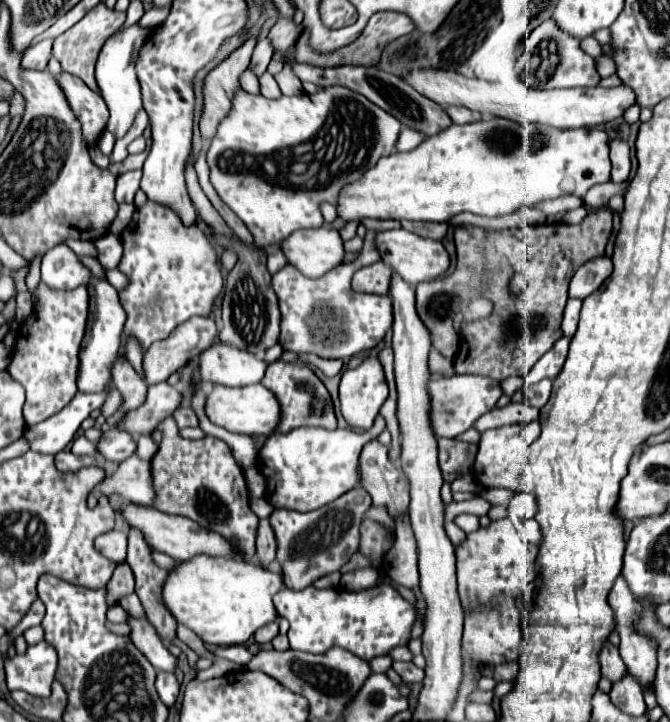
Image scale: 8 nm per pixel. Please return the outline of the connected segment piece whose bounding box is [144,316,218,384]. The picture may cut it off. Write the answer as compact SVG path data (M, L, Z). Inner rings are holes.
M194 316L190 320L186 320L186 324L180 324L166 340L160 340L158 344L154 344L152 348L148 348L146 356L144 356L144 374L146 374L146 382L148 384L158 384L164 382L170 374L178 372L186 362L190 362L192 358L200 356L206 348L210 348L216 342L218 336L218 328L216 322L212 318L202 318L202 316Z

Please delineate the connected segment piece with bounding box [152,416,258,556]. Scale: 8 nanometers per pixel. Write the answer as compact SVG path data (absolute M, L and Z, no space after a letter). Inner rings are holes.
M174 416L164 418L156 430L162 434L160 448L152 458L154 488L158 492L156 508L164 514L196 520L212 532L222 532L222 536L234 540L234 544L238 544L246 556L254 556L258 516L248 506L244 472L232 458L226 442L212 436L204 436L202 440L186 440L180 436Z

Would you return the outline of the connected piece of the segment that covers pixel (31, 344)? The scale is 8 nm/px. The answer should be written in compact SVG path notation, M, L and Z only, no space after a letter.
M40 284L38 298L40 304L34 308L30 320L22 326L12 360L6 368L8 374L26 390L24 420L28 426L50 418L54 412L60 412L78 392L78 354L88 320L86 286L76 288L74 292L50 292L50 288Z

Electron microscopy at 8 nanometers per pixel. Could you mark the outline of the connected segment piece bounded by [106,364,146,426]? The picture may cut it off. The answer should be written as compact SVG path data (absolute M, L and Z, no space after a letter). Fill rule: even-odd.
M116 364L112 372L112 380L122 394L122 406L106 422L110 426L118 426L130 410L138 408L146 400L146 384L144 380L140 380L140 376L134 372L130 364Z

